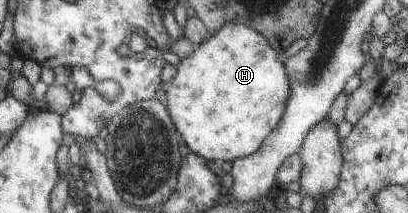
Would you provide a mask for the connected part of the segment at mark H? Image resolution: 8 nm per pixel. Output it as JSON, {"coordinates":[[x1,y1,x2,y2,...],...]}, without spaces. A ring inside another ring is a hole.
{"coordinates":[[244,23,225,26,198,46,197,51,185,58,177,69,174,80,166,87,164,98,187,145,204,159,224,163,250,157,262,149,287,115,293,89,286,63,279,59,279,51,267,36]]}

